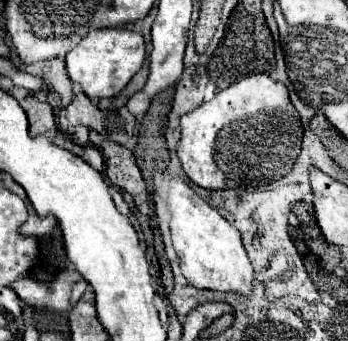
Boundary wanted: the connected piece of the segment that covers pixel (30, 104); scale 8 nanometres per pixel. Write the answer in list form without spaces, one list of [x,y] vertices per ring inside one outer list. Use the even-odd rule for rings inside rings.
[[[25,96],[19,104],[27,112],[27,118],[29,118],[29,134],[31,136],[43,134],[47,138],[55,138],[57,124],[55,124],[53,108],[51,108],[49,102],[41,102],[37,96]]]

